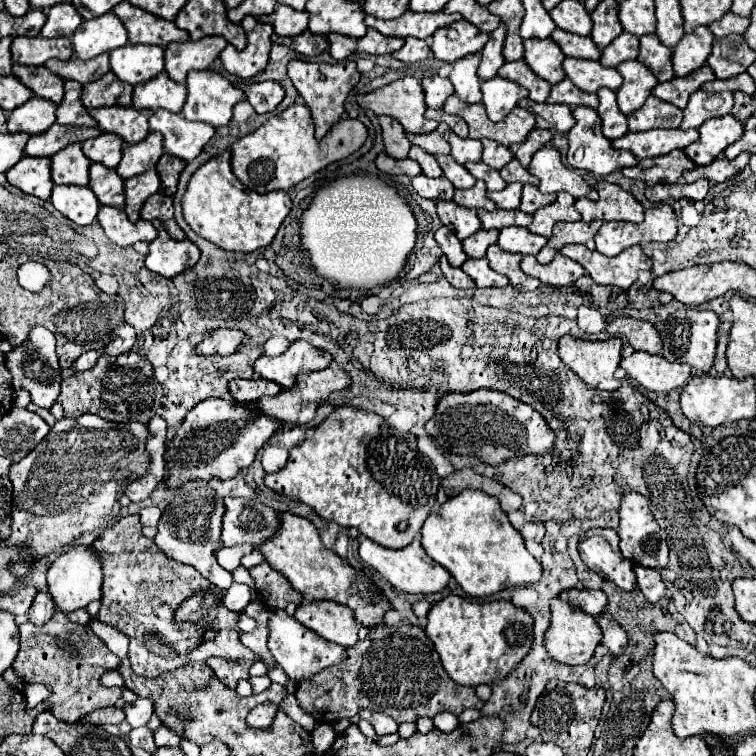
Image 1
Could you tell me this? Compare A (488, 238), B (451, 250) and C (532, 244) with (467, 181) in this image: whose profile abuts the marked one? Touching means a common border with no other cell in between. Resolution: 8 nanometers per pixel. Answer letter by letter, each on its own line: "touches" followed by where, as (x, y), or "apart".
A: apart
B: apart
C: apart

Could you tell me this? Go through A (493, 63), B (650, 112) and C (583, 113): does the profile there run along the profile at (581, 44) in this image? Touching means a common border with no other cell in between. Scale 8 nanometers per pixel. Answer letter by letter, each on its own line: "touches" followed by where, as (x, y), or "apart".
A: apart
B: apart
C: apart

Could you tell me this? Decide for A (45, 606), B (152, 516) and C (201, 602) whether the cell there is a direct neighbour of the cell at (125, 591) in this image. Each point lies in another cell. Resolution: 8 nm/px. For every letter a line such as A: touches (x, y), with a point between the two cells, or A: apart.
A: apart
B: touches (139, 520)
C: touches (186, 600)

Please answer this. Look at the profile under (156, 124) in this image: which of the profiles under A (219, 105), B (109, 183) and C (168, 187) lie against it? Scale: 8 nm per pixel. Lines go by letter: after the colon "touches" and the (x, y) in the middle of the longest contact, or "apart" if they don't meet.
A: touches (197, 120)
B: apart
C: touches (176, 156)

